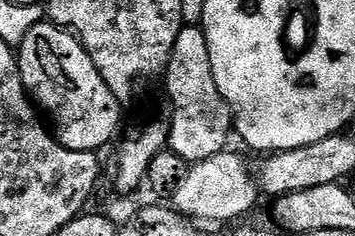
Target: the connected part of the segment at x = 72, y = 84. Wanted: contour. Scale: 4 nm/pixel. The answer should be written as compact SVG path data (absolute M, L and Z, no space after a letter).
M50 21L33 25L17 47L17 58L28 96L51 114L50 122L53 127L55 122L54 130L63 146L74 151L98 152L99 147L120 134L121 104L113 97L109 85L105 85L101 73L97 73L97 65L93 65L87 50L70 31Z

